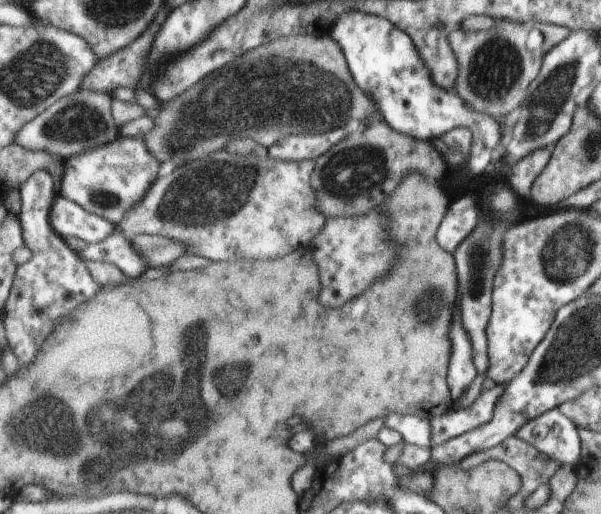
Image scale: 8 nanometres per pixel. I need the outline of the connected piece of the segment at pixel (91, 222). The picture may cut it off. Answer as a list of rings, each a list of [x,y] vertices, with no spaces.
[[[59,194],[52,206],[53,227],[65,239],[72,236],[86,240],[91,245],[110,238],[116,225],[107,218],[88,212],[80,204]]]

